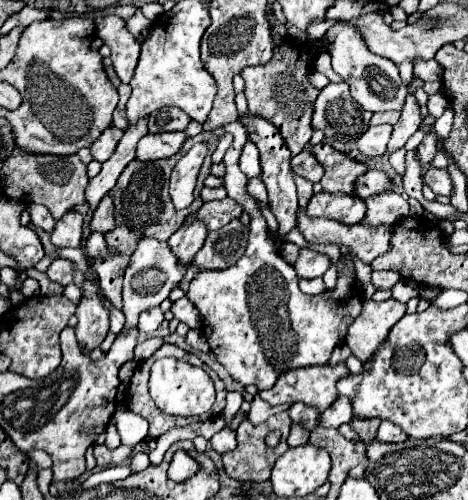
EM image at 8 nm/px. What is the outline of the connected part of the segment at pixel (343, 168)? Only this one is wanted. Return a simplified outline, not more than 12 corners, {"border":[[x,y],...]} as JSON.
{"border":[[326,142],[308,150],[324,166],[324,192],[352,194],[368,170]]}

